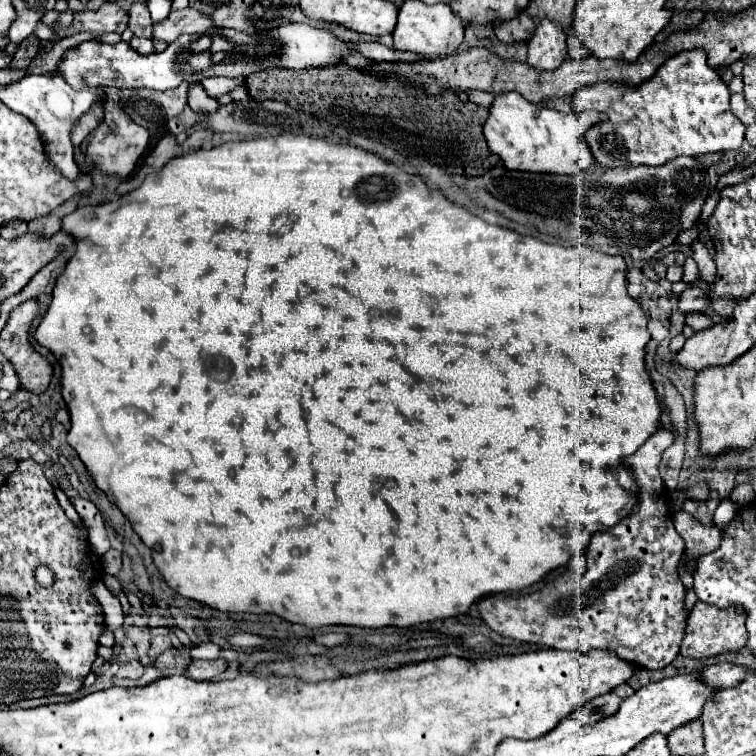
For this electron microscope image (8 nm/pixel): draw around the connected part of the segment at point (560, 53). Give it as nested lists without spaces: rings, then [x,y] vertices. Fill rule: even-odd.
[[[544,19],[528,43],[528,65],[536,71],[554,71],[566,55],[566,31]]]

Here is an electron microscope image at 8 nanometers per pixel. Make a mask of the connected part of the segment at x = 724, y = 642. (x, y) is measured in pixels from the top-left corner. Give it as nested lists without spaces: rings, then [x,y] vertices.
[[[696,601],[694,609],[690,611],[688,617],[688,625],[686,625],[686,635],[680,647],[680,655],[688,657],[688,659],[708,659],[726,651],[740,651],[746,641],[748,641],[748,631],[746,631],[746,613],[736,607],[728,607],[728,609],[718,609],[712,607],[708,603]]]

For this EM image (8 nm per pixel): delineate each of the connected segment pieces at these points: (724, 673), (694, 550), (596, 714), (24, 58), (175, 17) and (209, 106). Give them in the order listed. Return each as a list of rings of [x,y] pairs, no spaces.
[[[716,663],[716,665],[708,665],[708,667],[700,669],[700,675],[714,689],[736,687],[736,685],[740,685],[744,681],[744,677],[748,673],[750,673],[748,669],[744,669],[742,665],[734,665],[734,663]]]
[[[686,511],[674,515],[674,525],[680,537],[686,541],[686,553],[682,555],[682,563],[696,561],[702,555],[714,551],[716,545],[720,545],[720,531],[714,525],[698,523]]]
[[[606,693],[606,695],[600,695],[588,703],[584,703],[582,707],[578,707],[572,717],[576,717],[580,723],[588,725],[588,723],[596,723],[604,717],[610,717],[612,713],[616,713],[616,709],[620,707],[620,697],[614,695],[614,693]]]
[[[32,33],[28,39],[24,39],[14,55],[14,61],[10,67],[18,67],[18,69],[26,69],[30,65],[30,61],[36,57],[40,49],[40,39],[36,37],[36,33]]]
[[[196,9],[172,11],[166,21],[154,25],[154,39],[162,39],[166,43],[172,43],[178,39],[178,35],[184,35],[184,33],[204,35],[208,27],[212,27],[212,19],[202,15]]]
[[[192,83],[190,89],[188,89],[188,105],[192,111],[196,113],[204,113],[204,115],[210,115],[210,113],[216,113],[220,103],[216,97],[210,97],[202,83]]]

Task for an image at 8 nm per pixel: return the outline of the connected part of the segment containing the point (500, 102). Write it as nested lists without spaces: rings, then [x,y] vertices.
[[[500,93],[490,105],[490,115],[484,123],[484,137],[492,153],[496,153],[512,171],[578,175],[596,163],[584,137],[584,133],[596,123],[600,123],[598,111],[560,113],[534,105],[520,97],[520,93]]]

